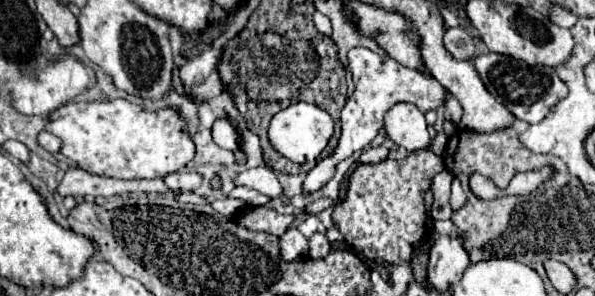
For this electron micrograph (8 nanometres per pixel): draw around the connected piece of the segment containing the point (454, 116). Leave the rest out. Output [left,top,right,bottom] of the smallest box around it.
[445,93,463,125]

